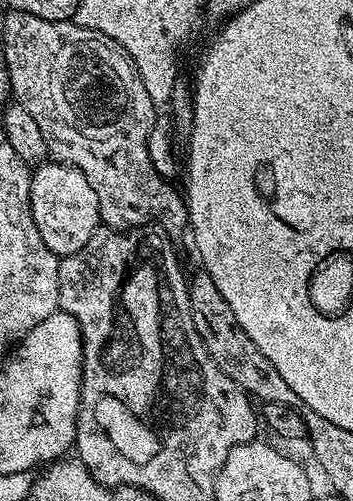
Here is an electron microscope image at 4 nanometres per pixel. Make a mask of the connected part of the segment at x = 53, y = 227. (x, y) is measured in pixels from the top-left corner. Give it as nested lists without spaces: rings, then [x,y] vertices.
[[[56,160],[46,161],[32,171],[29,204],[47,248],[58,256],[76,256],[86,249],[102,225],[99,206],[87,180],[75,167]]]

